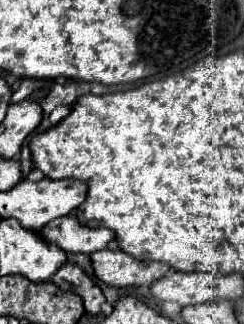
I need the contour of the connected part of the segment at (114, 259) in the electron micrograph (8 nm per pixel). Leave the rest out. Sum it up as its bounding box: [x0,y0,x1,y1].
[90,249,170,287]

